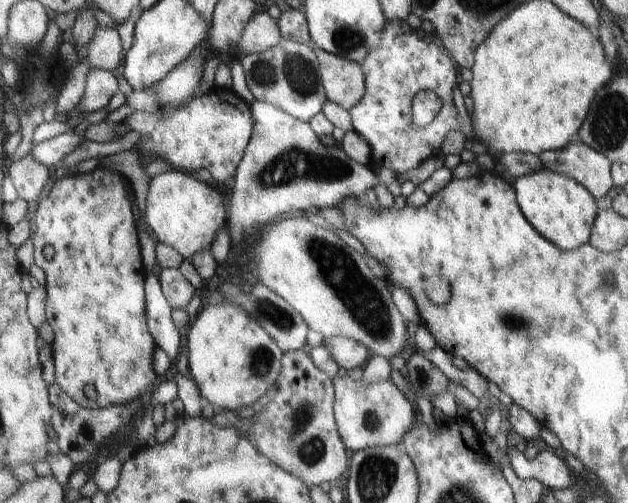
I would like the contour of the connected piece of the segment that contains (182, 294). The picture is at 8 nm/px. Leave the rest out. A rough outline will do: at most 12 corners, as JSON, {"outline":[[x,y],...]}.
{"outline":[[179,269],[157,272],[173,309],[187,307],[195,287]]}

